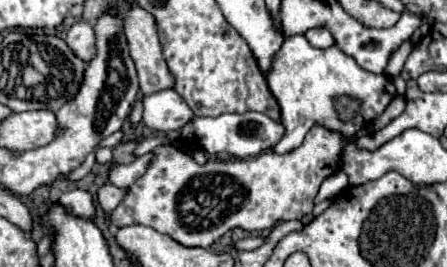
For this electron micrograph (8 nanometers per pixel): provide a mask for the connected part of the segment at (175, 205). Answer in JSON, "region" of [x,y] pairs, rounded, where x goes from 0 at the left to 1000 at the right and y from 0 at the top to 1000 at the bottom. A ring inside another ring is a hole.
{"region":[[[702,472],[676,547],[667,562],[653,562],[635,584],[615,569],[586,569],[568,592],[528,592],[528,599],[465,599],[456,622],[438,614],[430,584],[416,569],[389,554],[389,547],[353,547],[340,569],[340,599],[322,644],[318,667],[309,667],[295,697],[286,697],[286,719],[277,749],[251,787],[246,831],[260,854],[318,839],[336,846],[362,876],[376,876],[398,914],[421,929],[456,929],[470,936],[483,899],[492,899],[506,869],[523,854],[541,854],[550,869],[613,854],[631,824],[662,824],[685,801],[698,801],[702,742],[720,697],[720,682],[752,652],[765,614],[765,569],[770,547],[796,532],[796,509],[770,517],[756,494],[738,494],[720,472]]]}

